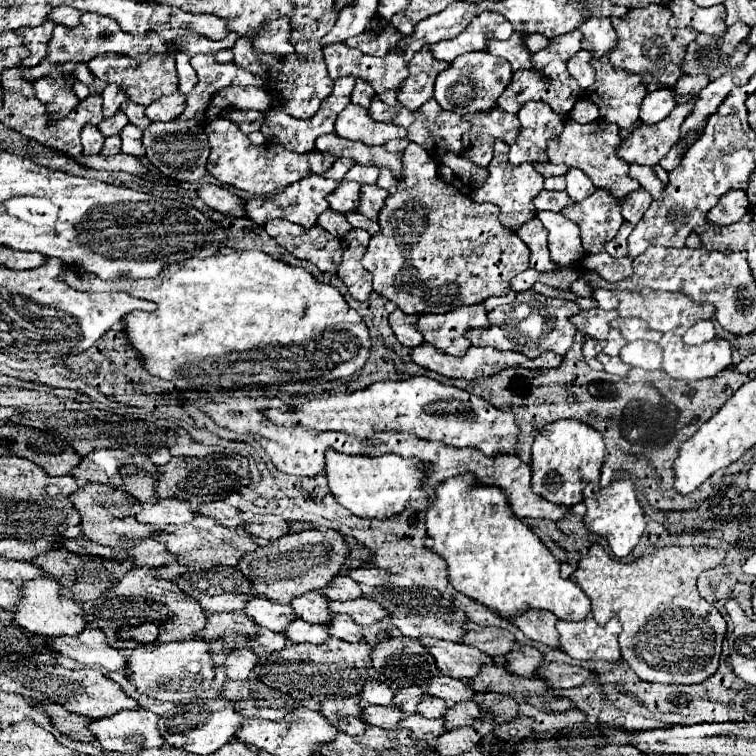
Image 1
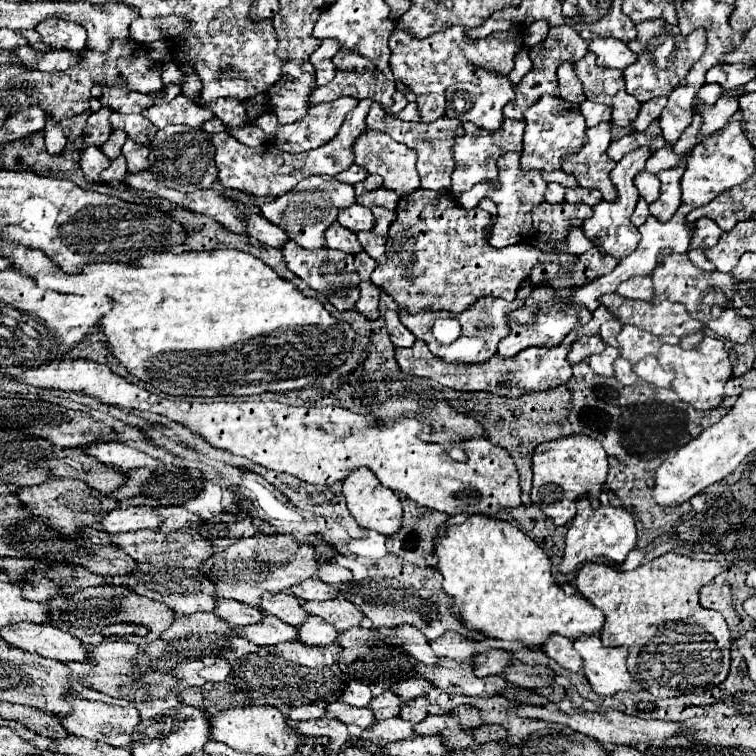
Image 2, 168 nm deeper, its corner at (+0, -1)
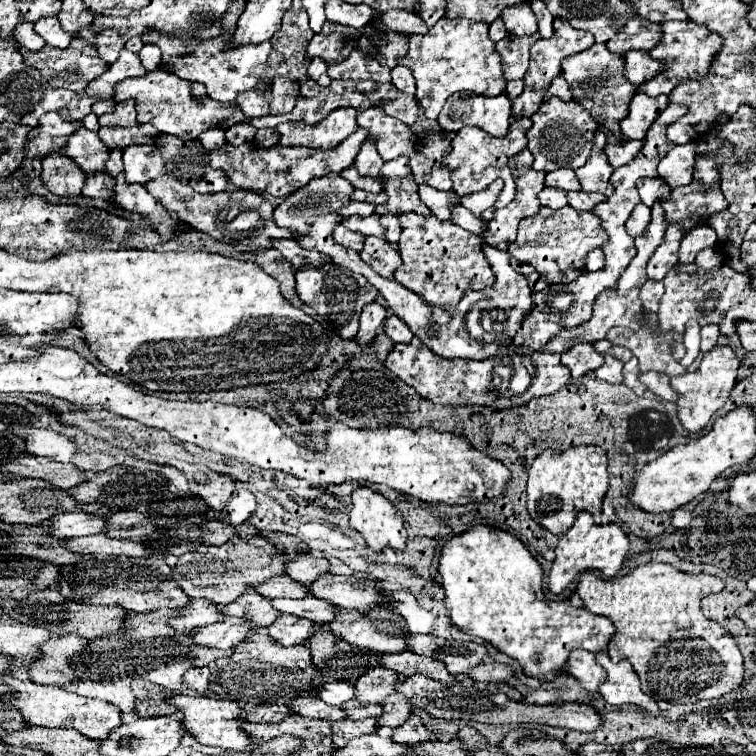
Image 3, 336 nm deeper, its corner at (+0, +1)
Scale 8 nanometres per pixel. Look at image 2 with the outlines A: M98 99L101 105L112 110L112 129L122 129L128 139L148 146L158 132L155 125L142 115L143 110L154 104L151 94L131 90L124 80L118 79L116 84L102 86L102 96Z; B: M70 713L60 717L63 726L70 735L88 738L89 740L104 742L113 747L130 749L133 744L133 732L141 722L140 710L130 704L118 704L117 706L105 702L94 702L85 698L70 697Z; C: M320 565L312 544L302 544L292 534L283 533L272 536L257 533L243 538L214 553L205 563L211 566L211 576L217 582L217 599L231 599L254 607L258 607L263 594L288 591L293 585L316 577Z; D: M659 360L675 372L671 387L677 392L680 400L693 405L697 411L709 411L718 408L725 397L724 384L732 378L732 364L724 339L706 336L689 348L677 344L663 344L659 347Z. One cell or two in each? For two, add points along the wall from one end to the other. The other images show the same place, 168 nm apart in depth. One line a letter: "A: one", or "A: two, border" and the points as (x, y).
A: two, border (112, 111), (127, 113), (141, 113)
B: one
C: one
D: one

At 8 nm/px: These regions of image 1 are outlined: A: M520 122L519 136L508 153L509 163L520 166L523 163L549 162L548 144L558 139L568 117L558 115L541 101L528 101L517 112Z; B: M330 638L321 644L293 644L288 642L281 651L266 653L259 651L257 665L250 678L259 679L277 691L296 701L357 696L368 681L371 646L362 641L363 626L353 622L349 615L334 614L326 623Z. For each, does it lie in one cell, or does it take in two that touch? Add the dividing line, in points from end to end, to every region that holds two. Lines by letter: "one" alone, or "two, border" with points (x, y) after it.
A: one
B: two, border (330, 637), (341, 638), (347, 642), (361, 640)

